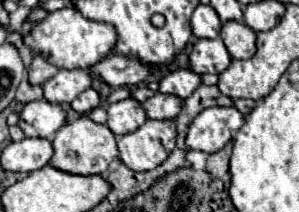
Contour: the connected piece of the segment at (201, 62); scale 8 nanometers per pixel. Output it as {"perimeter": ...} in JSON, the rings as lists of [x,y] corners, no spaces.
{"perimeter":[[[221,38],[197,40],[191,48],[189,60],[191,70],[197,74],[221,74],[231,64],[231,54]]]}

